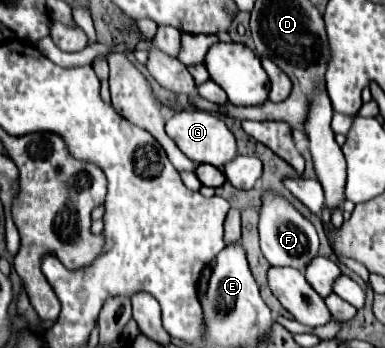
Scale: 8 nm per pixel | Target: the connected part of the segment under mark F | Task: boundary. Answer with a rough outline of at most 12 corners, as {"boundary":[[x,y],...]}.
{"boundary":[[263,194],[261,250],[271,266],[305,272],[315,226],[283,196]]}

